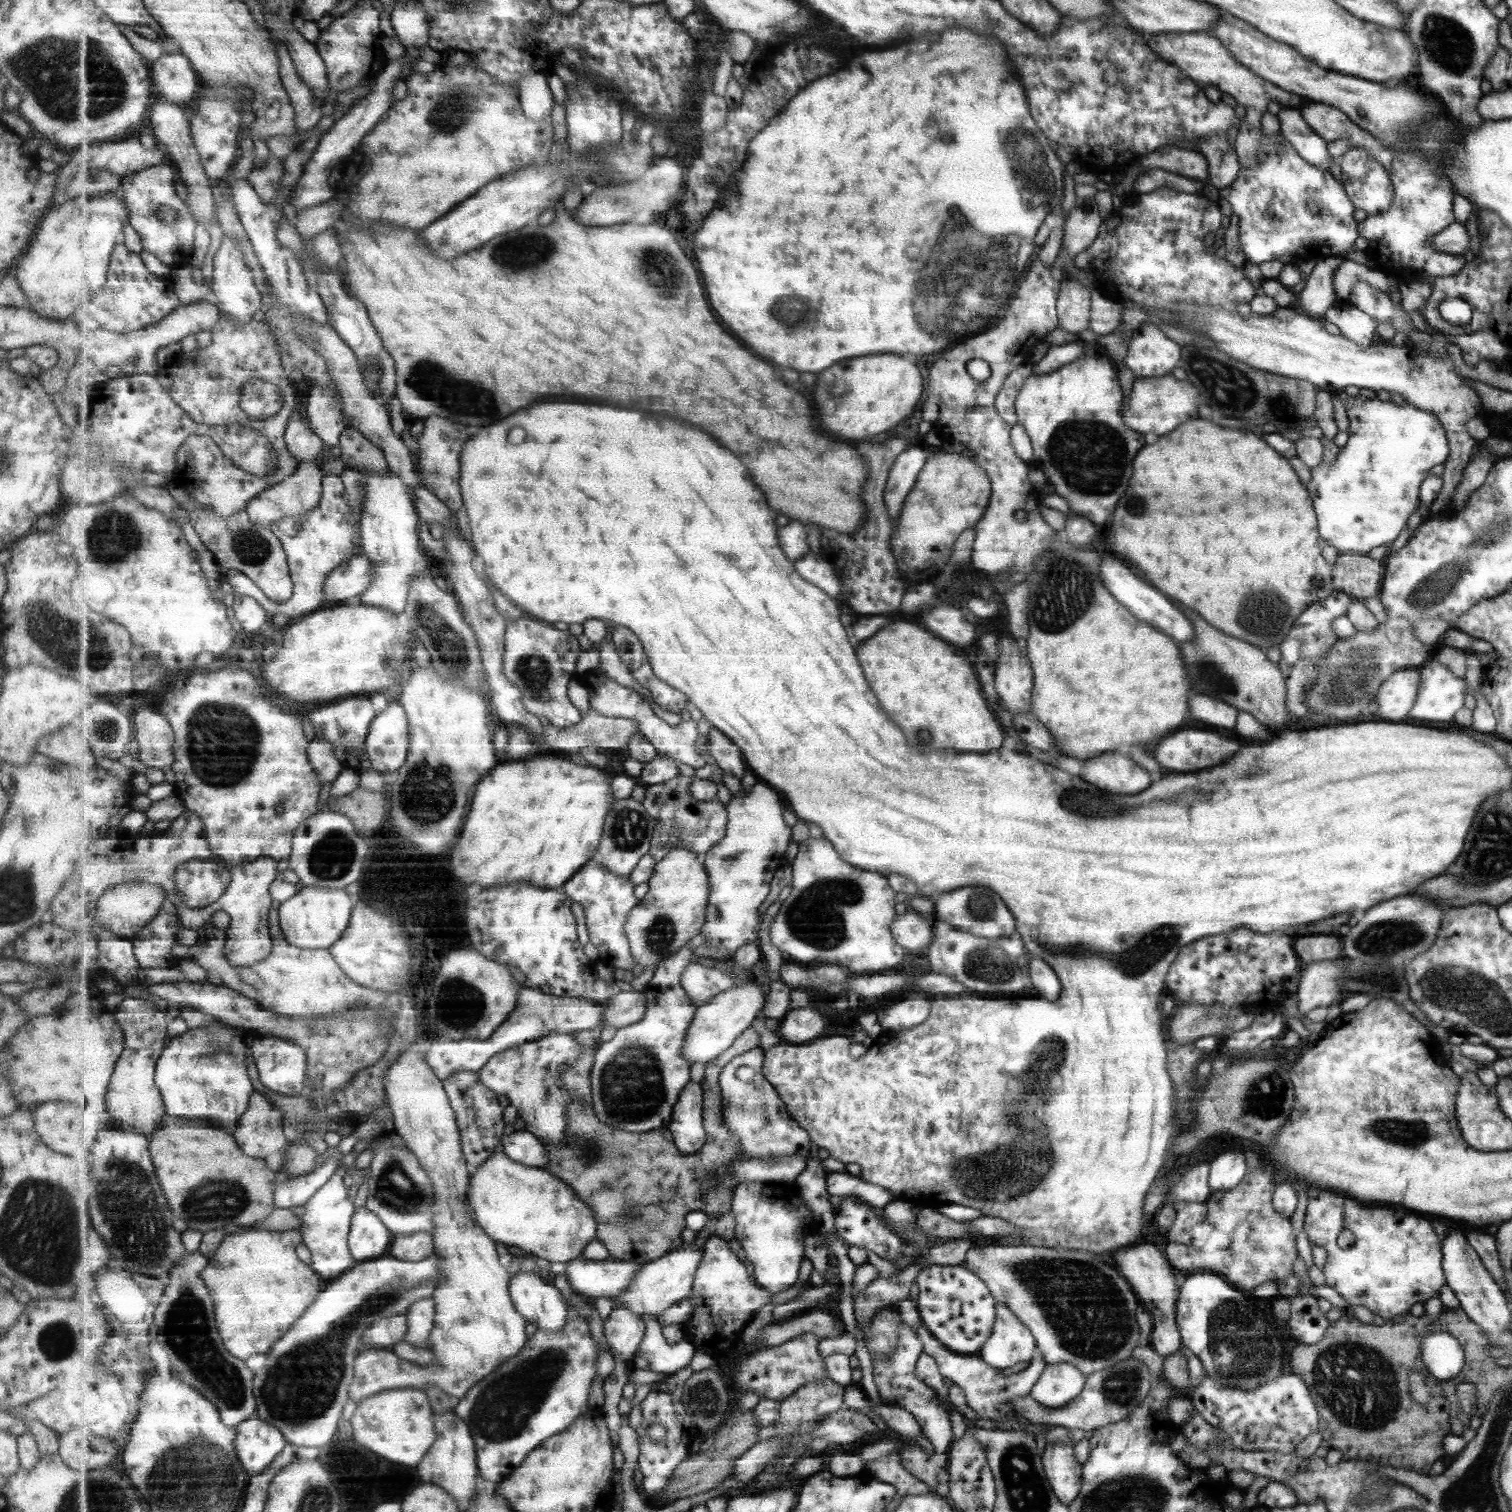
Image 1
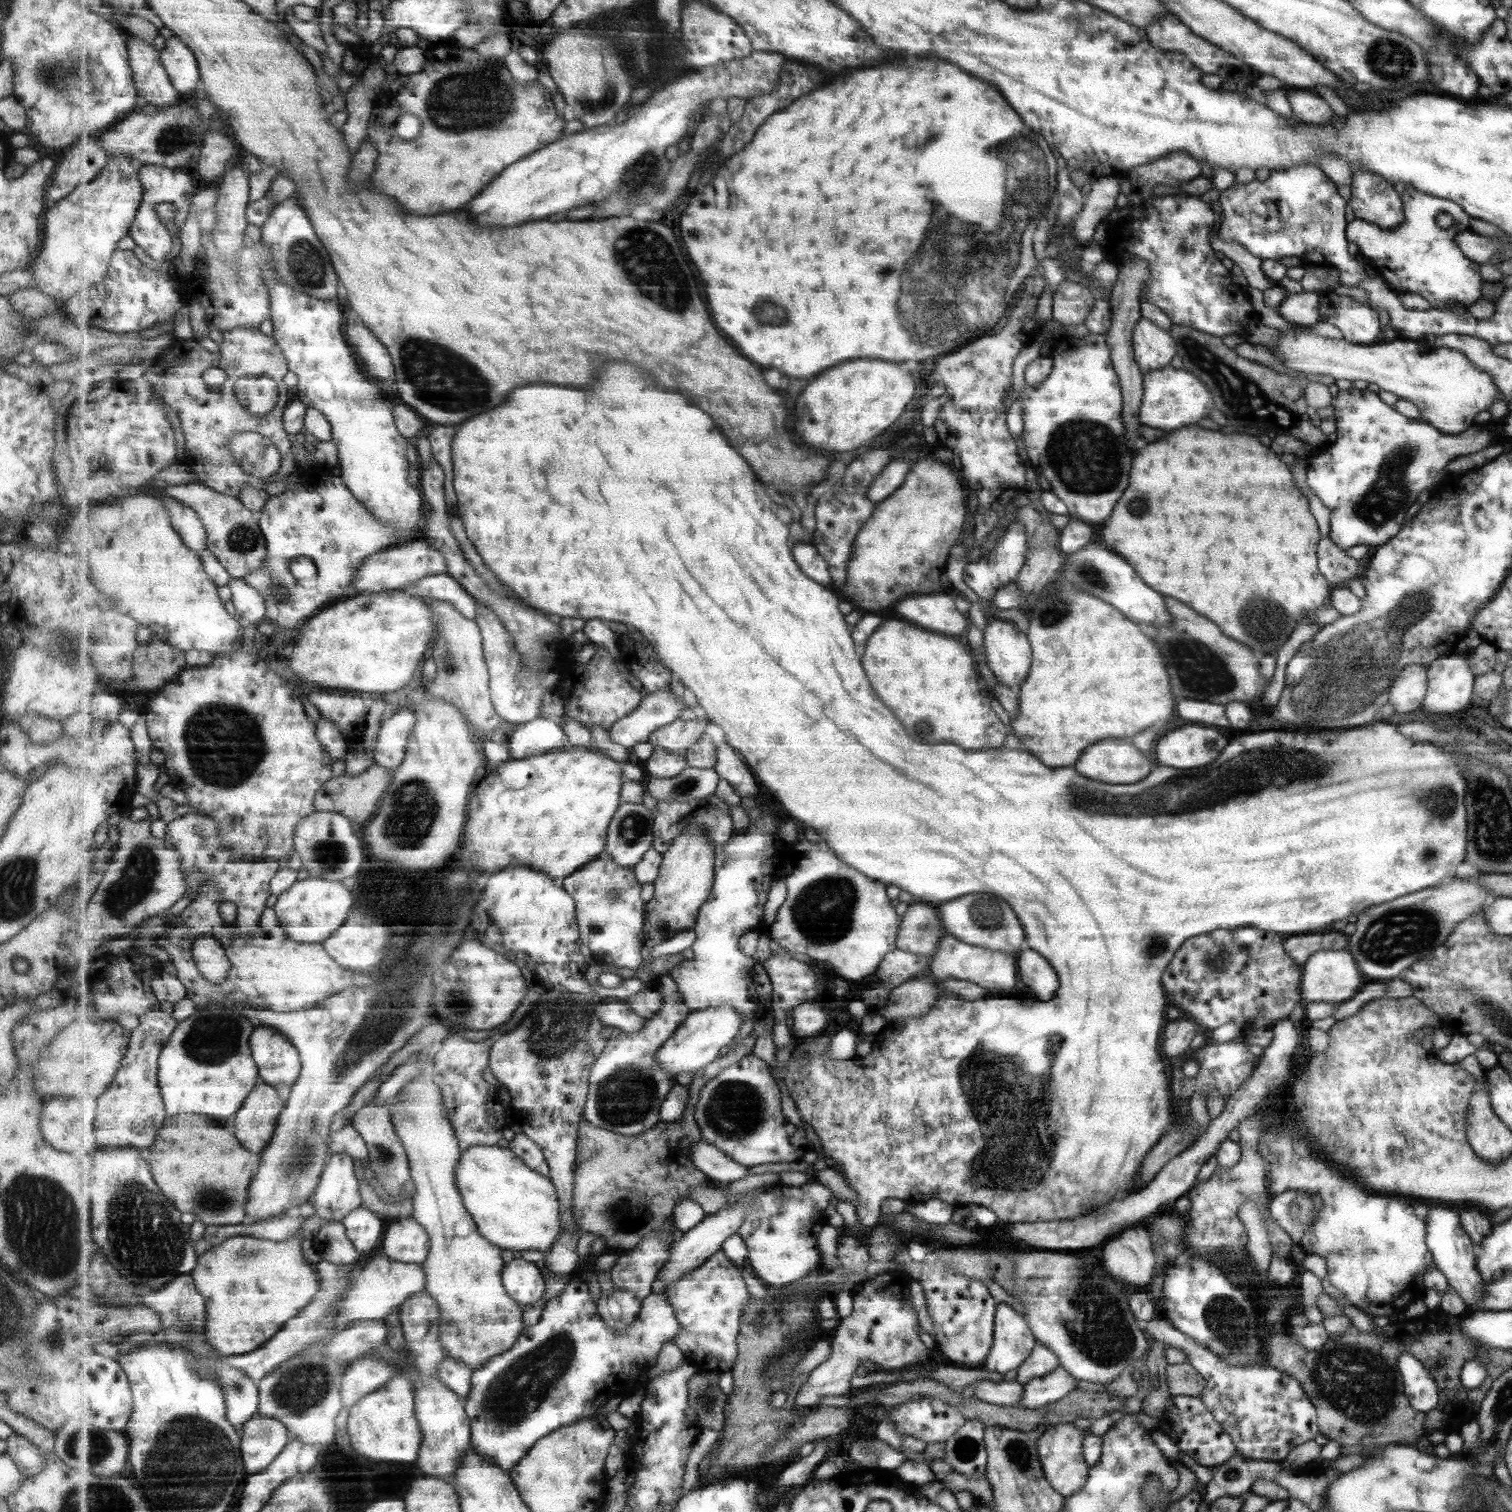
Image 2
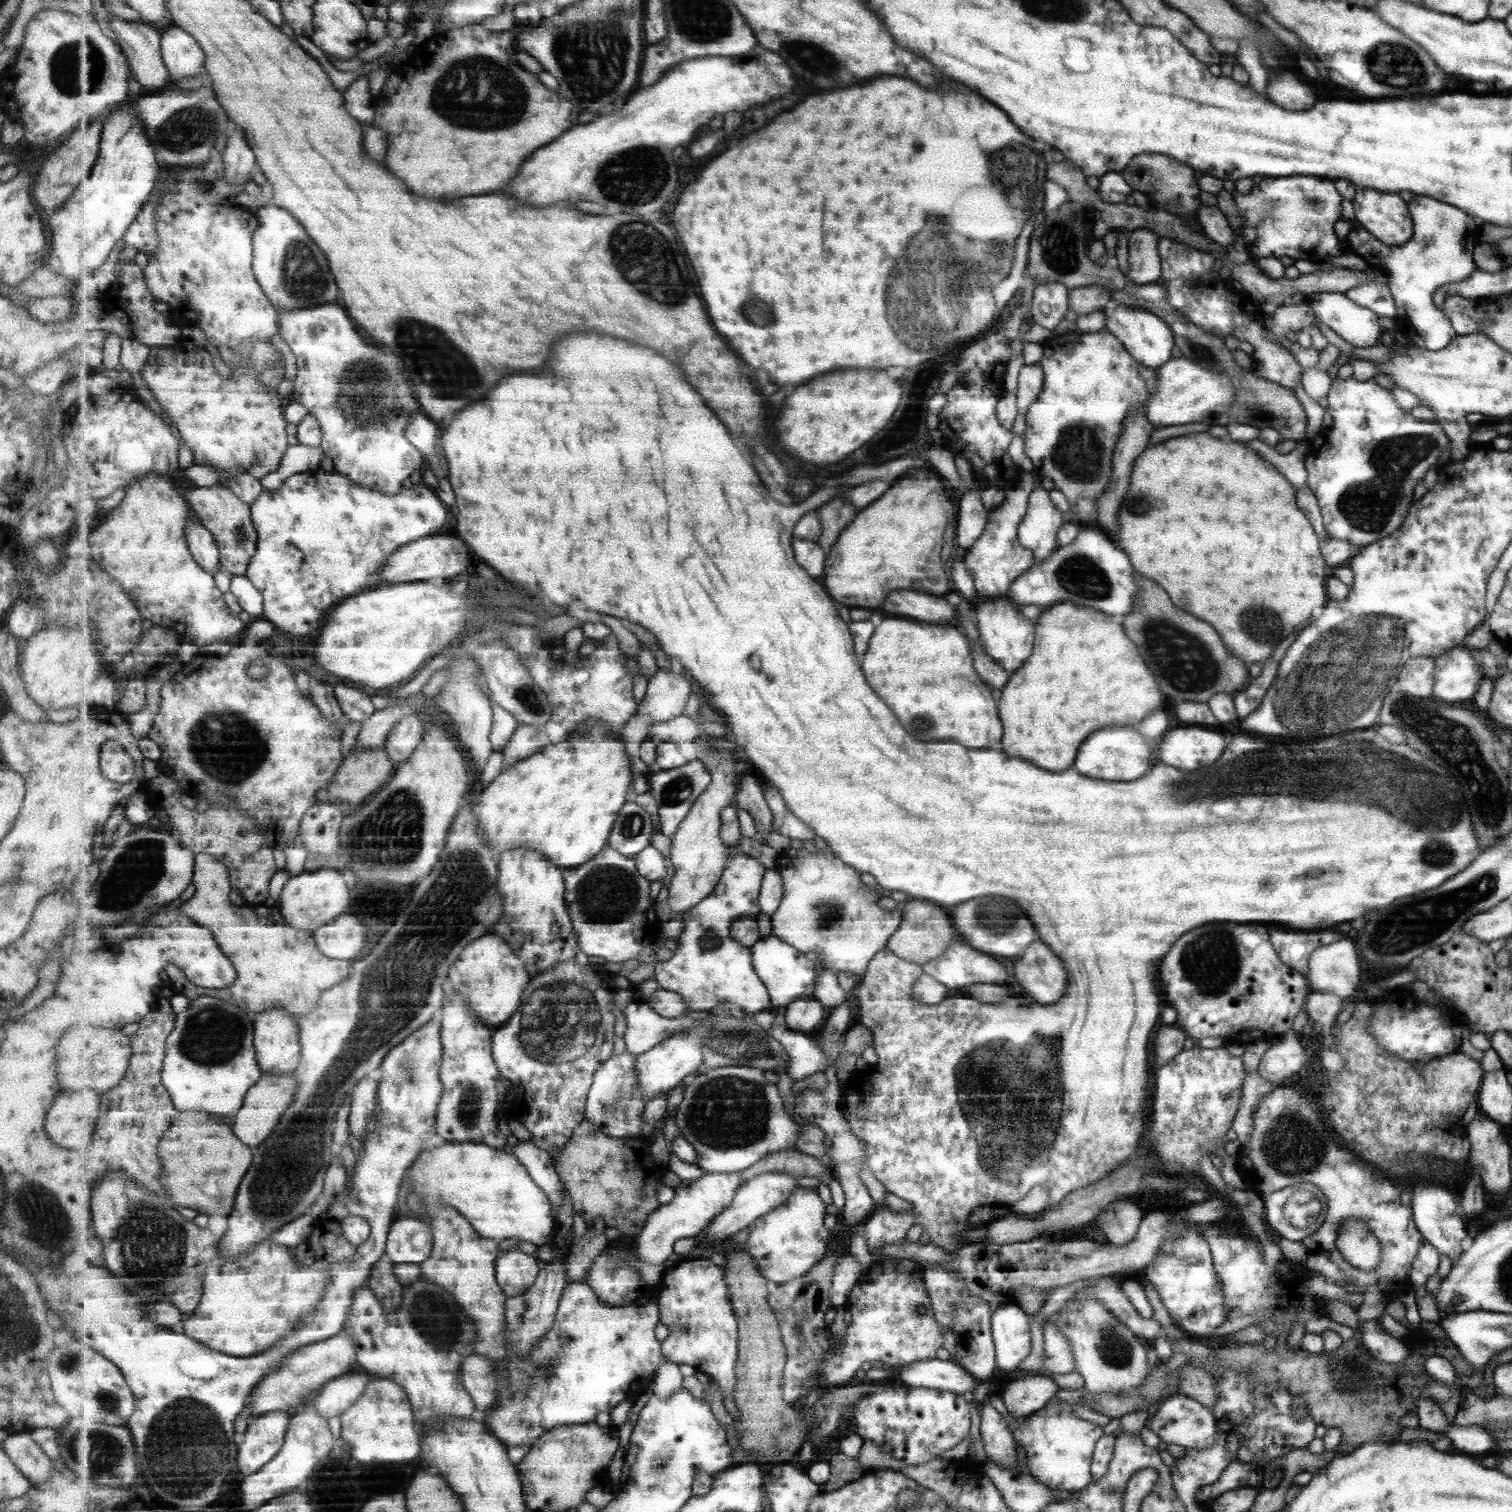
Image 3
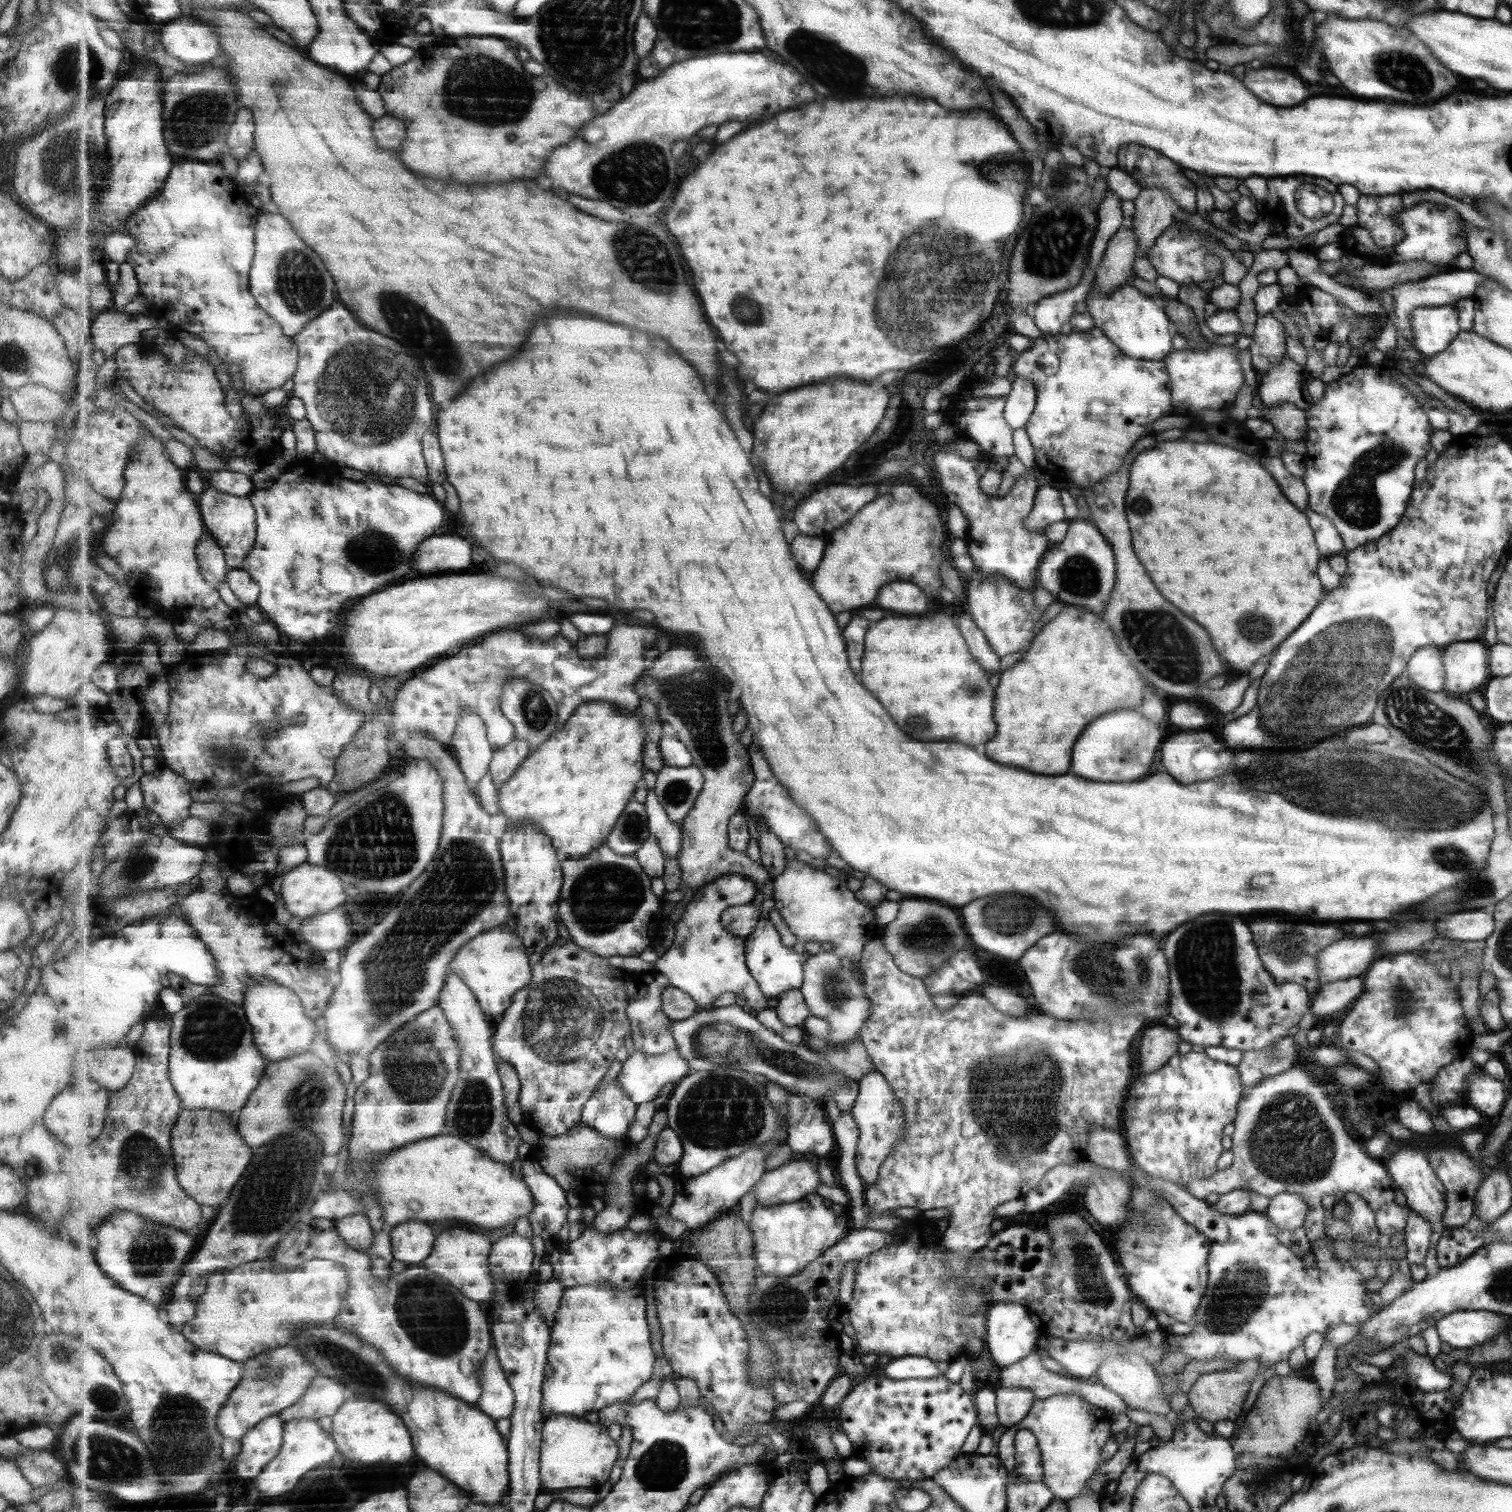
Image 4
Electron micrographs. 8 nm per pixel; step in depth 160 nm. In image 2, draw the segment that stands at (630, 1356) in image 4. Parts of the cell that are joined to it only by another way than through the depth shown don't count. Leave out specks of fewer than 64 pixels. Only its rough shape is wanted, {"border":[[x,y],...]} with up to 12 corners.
{"border":[[585,1280],[473,1373],[472,1446],[506,1471],[642,1386],[682,1332],[650,1294],[616,1333]]}

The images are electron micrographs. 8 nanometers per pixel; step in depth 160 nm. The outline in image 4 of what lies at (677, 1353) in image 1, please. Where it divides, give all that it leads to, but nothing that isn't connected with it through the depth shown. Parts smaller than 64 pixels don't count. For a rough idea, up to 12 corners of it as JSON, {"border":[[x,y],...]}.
{"border":[[765,1143],[675,1181],[669,1216],[686,1232],[738,1208],[767,1172]]}

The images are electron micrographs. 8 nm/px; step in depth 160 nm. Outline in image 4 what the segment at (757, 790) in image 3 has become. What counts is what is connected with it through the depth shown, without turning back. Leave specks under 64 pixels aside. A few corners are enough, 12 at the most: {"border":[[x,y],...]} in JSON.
{"border":[[756,820],[760,862],[775,879],[787,870],[785,845]]}

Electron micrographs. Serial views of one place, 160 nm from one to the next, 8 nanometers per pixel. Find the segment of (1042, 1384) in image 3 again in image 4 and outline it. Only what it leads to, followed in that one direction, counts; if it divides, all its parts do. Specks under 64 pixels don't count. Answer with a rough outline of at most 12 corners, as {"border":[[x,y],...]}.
{"border":[[994,1386],[996,1424],[1010,1427],[1035,1399],[1026,1388]]}

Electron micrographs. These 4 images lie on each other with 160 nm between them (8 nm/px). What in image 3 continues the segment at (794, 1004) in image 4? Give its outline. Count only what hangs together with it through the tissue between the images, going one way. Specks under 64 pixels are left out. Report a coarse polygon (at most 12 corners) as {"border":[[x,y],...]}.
{"border":[[815,998],[792,1002],[783,1012],[788,1027],[813,1032],[825,1020]]}

